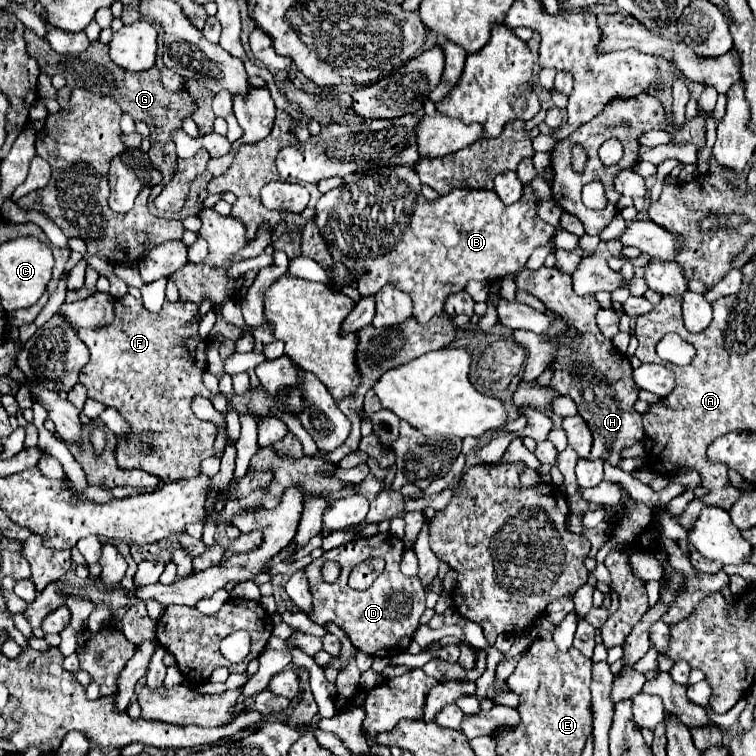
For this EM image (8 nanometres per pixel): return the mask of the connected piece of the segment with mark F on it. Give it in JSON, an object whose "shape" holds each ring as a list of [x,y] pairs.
{"shape":[[[126,295],[122,299],[116,299],[116,321],[112,325],[100,329],[78,329],[78,337],[90,349],[90,361],[80,371],[80,383],[88,389],[88,397],[118,409],[130,425],[128,441],[116,443],[114,449],[114,457],[120,469],[142,469],[146,473],[158,475],[162,483],[174,483],[200,475],[200,463],[214,455],[216,427],[212,423],[196,419],[190,409],[190,401],[196,395],[212,399],[202,383],[202,375],[206,373],[208,365],[206,351],[210,347],[210,341],[200,337],[198,321],[200,311],[192,301],[164,301],[160,313],[150,313],[140,299]]]}

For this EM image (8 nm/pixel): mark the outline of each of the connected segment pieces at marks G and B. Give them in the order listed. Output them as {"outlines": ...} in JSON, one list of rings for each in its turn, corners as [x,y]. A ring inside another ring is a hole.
{"outlines":[[[[26,29],[24,35],[26,35],[26,41],[28,41],[28,53],[32,53],[32,57],[38,59],[40,71],[46,71],[50,77],[58,73],[58,75],[62,75],[66,79],[66,85],[58,91],[60,107],[68,105],[70,93],[76,87],[92,89],[92,93],[96,93],[96,95],[114,97],[124,113],[128,113],[134,121],[144,121],[150,127],[150,131],[152,131],[150,133],[152,153],[148,157],[150,157],[152,165],[156,169],[160,169],[162,181],[168,181],[172,177],[174,165],[176,165],[176,149],[174,149],[172,133],[182,129],[182,121],[186,117],[190,117],[192,111],[194,111],[194,101],[192,101],[192,97],[186,91],[184,93],[170,93],[170,91],[166,91],[162,87],[160,71],[156,67],[152,67],[148,71],[140,71],[140,73],[130,73],[126,69],[120,69],[110,59],[108,47],[102,41],[98,41],[98,39],[90,43],[86,53],[80,53],[80,55],[60,55],[60,53],[54,53],[50,49],[48,41],[38,37],[34,31]]],[[[388,167],[372,171],[356,171],[346,175],[344,185],[324,193],[316,205],[316,223],[328,245],[328,251],[348,269],[356,273],[360,293],[374,295],[386,283],[398,283],[414,301],[414,317],[420,325],[428,325],[434,315],[440,315],[448,295],[458,293],[470,279],[496,281],[506,275],[516,275],[524,269],[534,249],[546,245],[554,236],[554,227],[536,215],[536,197],[526,185],[524,197],[512,205],[504,205],[494,191],[456,189],[436,201],[428,201],[420,191],[420,179],[414,169]]]]}

